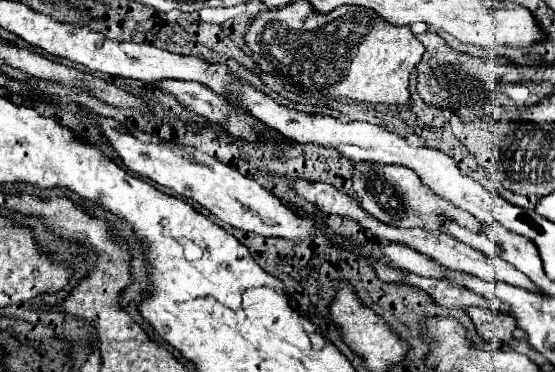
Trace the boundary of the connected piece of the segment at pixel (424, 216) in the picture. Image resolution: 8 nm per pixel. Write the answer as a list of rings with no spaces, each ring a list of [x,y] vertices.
[[[356,162],[354,164],[354,190],[362,202],[362,208],[370,212],[374,218],[388,226],[398,228],[424,228],[426,232],[438,236],[442,234],[444,220],[452,220],[470,232],[482,232],[480,220],[470,216],[468,212],[460,212],[454,204],[438,198],[432,190],[428,190],[418,176],[410,168],[394,166],[394,164],[372,164],[372,162]]]

